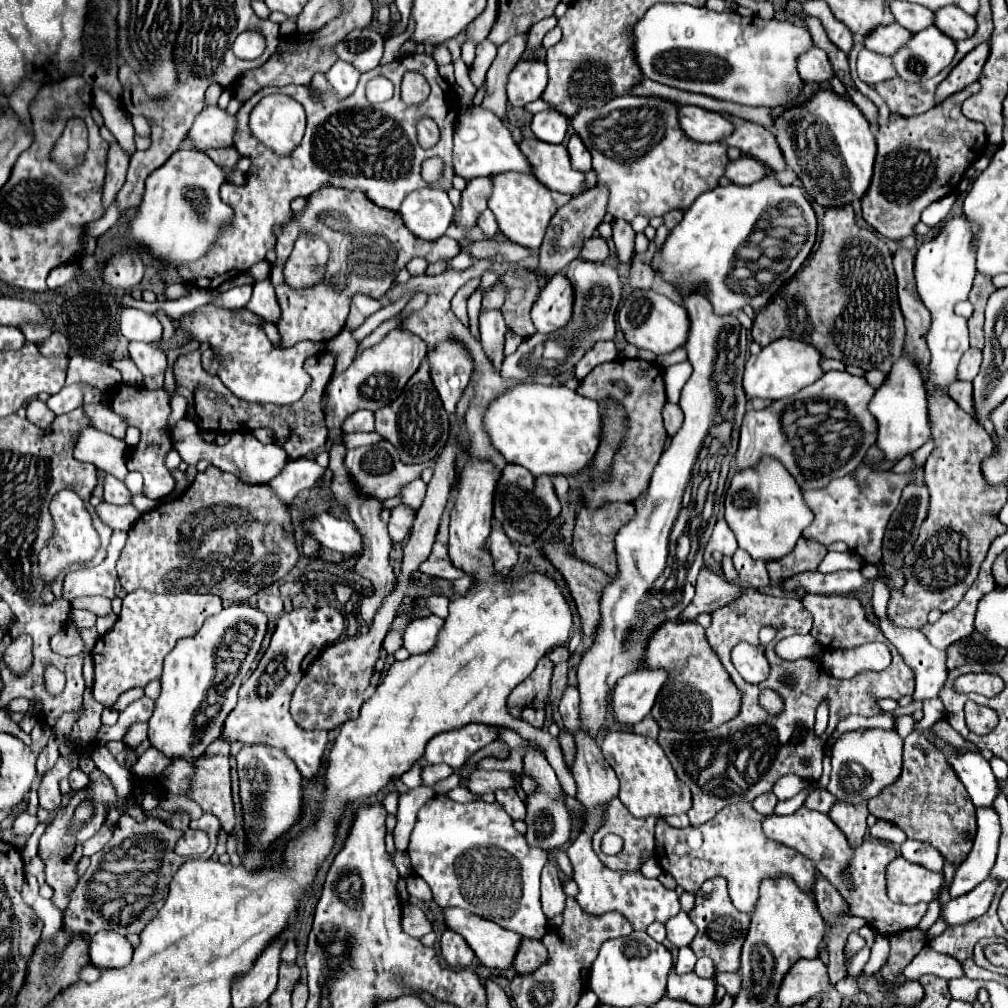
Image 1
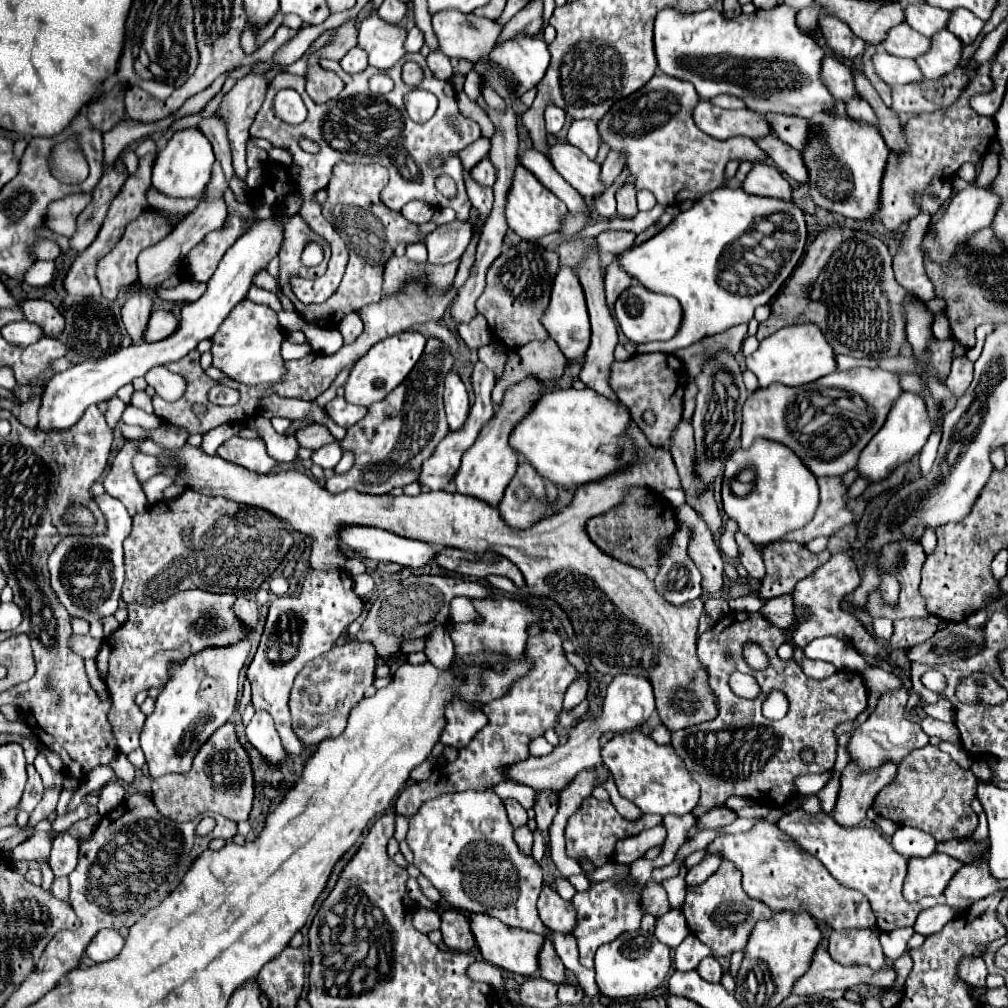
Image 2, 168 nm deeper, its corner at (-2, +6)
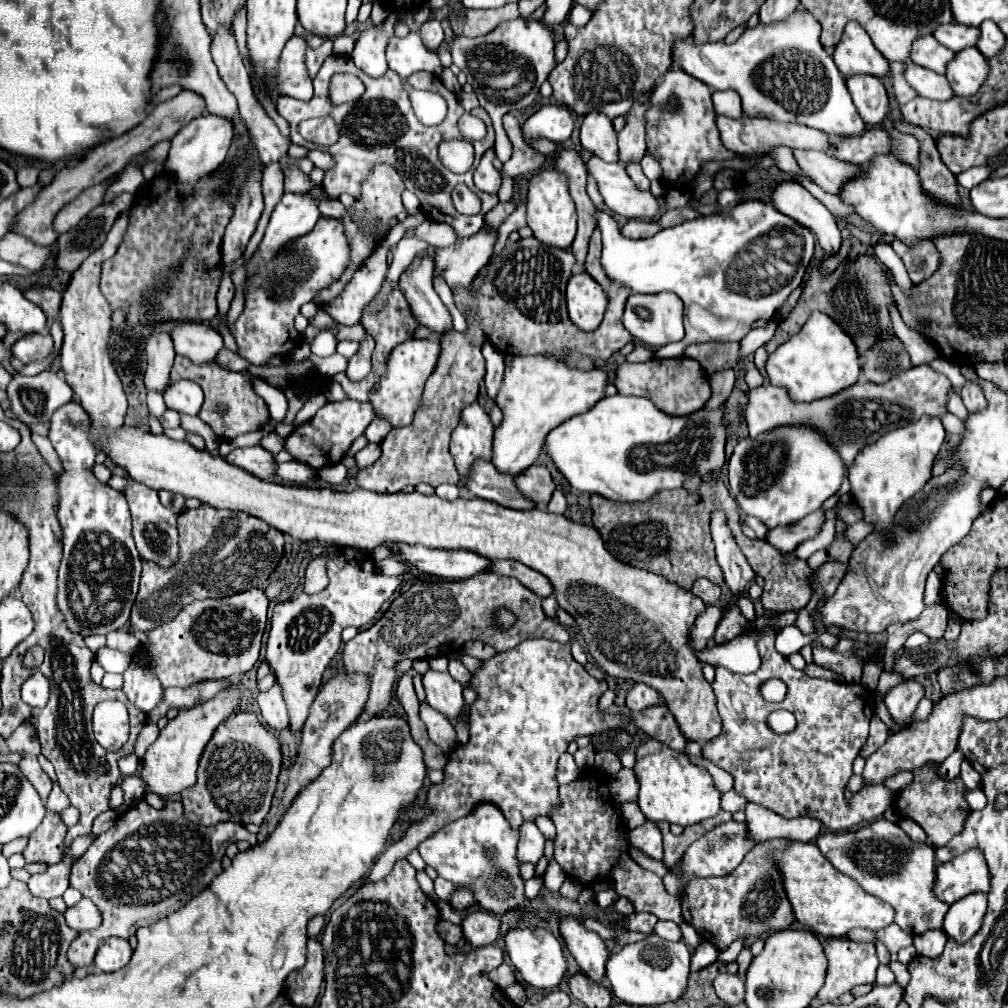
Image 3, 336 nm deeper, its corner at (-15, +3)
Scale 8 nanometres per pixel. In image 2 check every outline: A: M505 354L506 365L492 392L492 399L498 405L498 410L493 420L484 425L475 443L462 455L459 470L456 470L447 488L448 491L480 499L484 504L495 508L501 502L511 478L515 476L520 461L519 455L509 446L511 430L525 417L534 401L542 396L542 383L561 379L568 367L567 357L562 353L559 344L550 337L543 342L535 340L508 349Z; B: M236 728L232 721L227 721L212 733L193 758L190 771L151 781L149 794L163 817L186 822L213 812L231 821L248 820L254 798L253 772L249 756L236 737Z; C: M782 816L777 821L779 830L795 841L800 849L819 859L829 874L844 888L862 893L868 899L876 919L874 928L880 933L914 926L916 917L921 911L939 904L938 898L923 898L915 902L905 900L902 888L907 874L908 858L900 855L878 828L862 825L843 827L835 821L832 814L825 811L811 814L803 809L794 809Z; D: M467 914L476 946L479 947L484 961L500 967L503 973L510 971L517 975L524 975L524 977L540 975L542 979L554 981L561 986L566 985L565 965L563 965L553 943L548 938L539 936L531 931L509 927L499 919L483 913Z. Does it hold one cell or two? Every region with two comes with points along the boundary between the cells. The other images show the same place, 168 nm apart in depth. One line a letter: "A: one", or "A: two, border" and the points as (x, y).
A: two, border (542, 382), (532, 375), (516, 382), (503, 394), (499, 406)
B: one
C: one
D: two, border (546, 938), (537, 954), (538, 974)

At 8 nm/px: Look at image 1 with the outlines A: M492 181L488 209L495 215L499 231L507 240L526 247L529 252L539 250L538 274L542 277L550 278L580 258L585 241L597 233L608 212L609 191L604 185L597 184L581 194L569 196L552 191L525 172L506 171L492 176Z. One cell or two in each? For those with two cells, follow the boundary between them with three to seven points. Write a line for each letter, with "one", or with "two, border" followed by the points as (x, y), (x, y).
A: two, border (572, 196), (550, 218), (539, 249)

